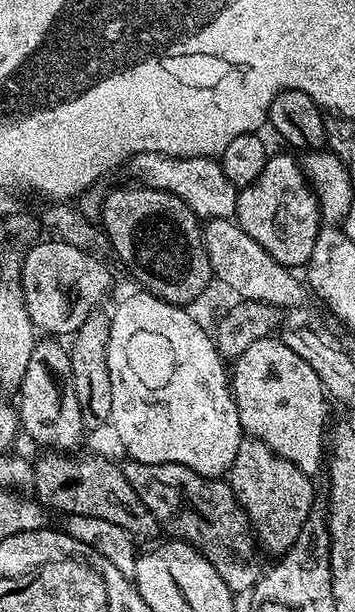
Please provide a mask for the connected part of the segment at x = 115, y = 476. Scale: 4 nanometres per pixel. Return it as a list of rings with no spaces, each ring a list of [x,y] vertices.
[[[46,450],[37,460],[32,460],[33,478],[31,487],[37,490],[35,499],[41,505],[50,503],[53,507],[58,507],[62,513],[83,514],[97,517],[100,520],[114,522],[120,528],[125,529],[127,533],[138,544],[152,544],[156,535],[162,534],[162,529],[155,521],[155,517],[151,517],[151,509],[147,509],[147,505],[143,505],[143,501],[139,501],[139,495],[135,493],[135,489],[131,489],[131,485],[125,477],[125,472],[118,464],[105,460],[103,457],[86,453],[87,455],[79,455],[80,453],[62,453],[55,450]]]

